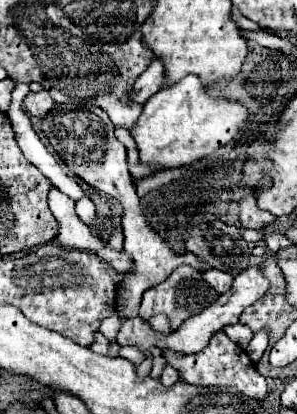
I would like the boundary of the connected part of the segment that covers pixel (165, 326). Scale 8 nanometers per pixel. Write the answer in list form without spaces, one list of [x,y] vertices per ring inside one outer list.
[[[157,314],[157,316],[153,316],[153,318],[149,318],[147,320],[147,324],[153,328],[153,330],[157,330],[157,332],[161,332],[161,334],[167,334],[167,332],[175,332],[171,326],[169,326],[169,318],[165,318],[163,314]]]

